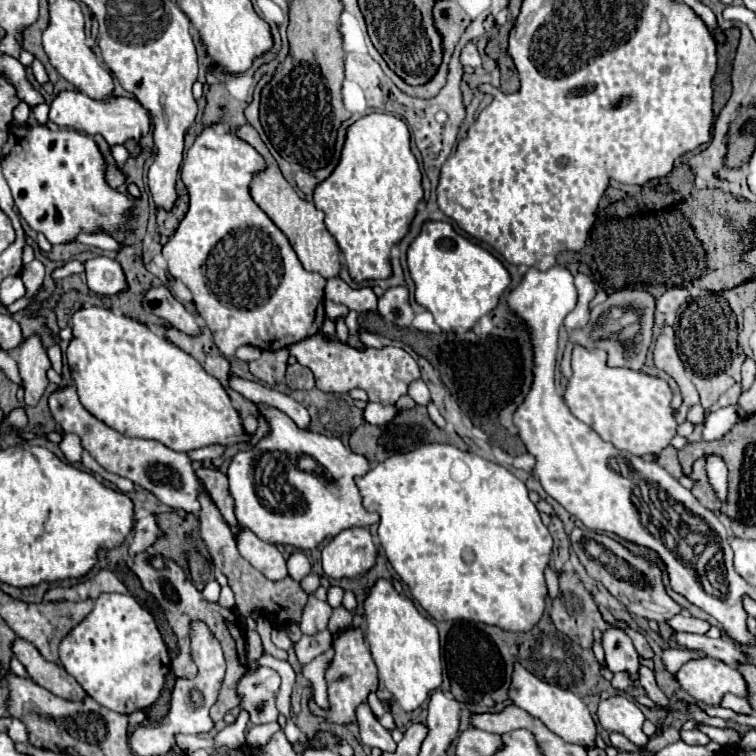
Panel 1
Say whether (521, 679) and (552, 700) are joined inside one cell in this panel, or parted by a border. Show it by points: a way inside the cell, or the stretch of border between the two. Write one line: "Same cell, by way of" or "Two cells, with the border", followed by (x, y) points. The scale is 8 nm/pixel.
Same cell, by way of (532, 703)

